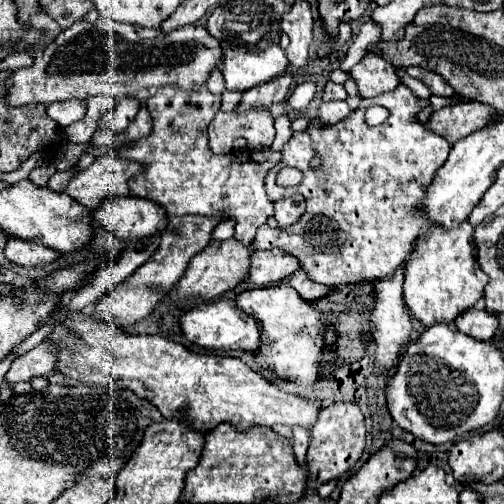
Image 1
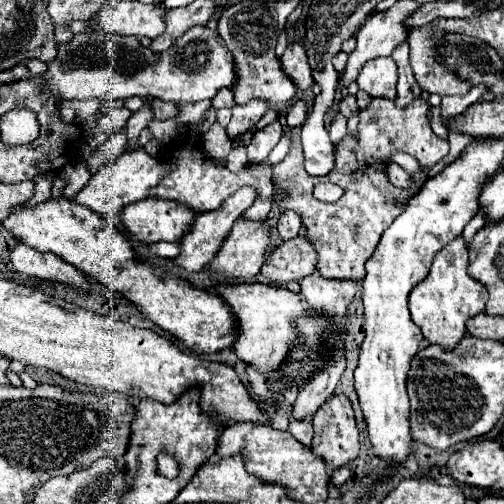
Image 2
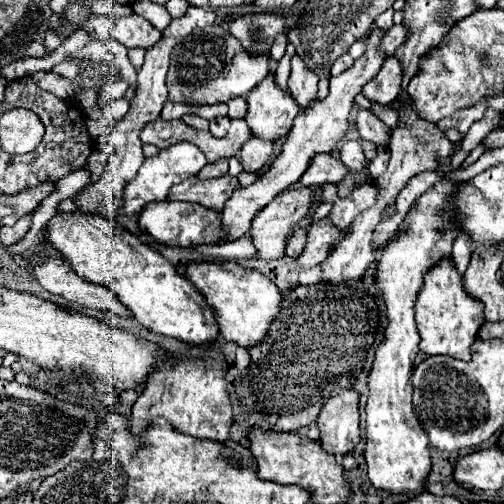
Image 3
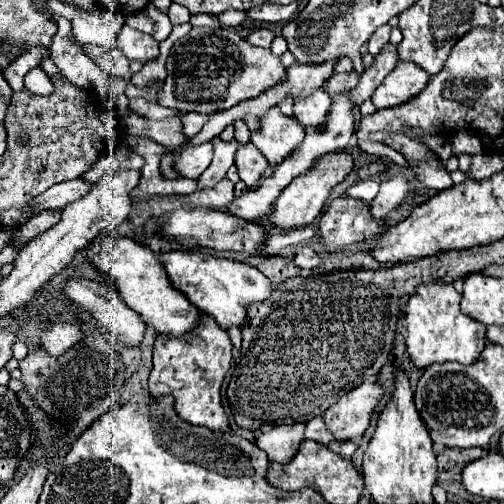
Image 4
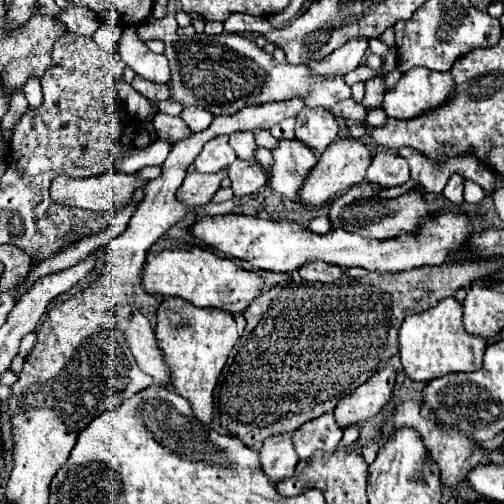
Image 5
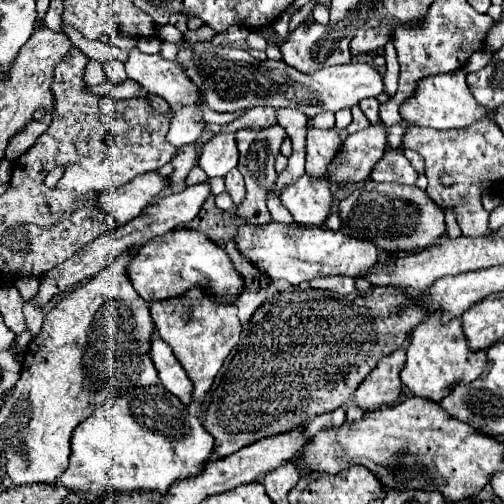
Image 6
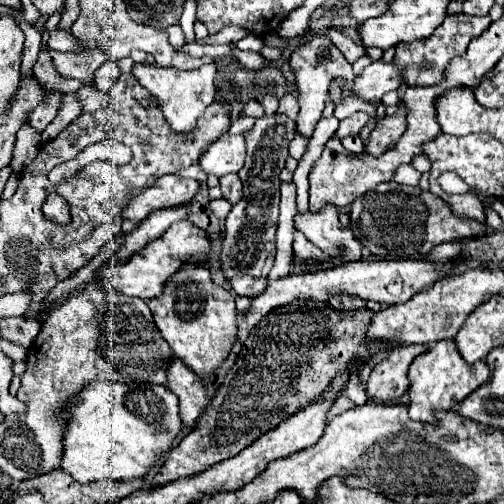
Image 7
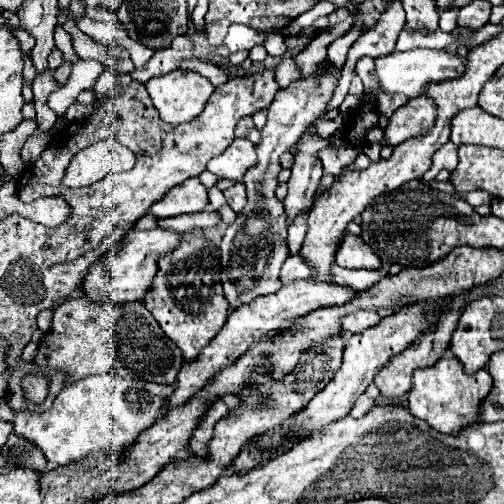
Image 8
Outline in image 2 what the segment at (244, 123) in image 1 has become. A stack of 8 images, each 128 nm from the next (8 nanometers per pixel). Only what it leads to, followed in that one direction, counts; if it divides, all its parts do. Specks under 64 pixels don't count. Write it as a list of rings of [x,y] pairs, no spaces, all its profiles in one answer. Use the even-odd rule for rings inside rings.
[[[272,122],[264,130],[256,132],[254,138],[250,140],[248,148],[246,148],[248,150],[248,162],[250,164],[262,162],[272,152],[272,148],[278,144],[280,138],[282,138],[282,126],[280,126],[280,122]],[[214,124],[210,132],[202,138],[202,148],[212,160],[224,160],[228,156],[228,134],[220,124]]]

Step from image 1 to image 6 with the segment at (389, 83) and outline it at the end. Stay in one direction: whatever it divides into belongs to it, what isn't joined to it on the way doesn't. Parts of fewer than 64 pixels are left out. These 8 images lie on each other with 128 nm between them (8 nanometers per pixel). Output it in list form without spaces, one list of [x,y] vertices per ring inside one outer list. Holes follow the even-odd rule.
[[[448,72],[448,74],[436,74],[424,78],[418,84],[418,90],[400,106],[400,116],[408,124],[418,124],[418,126],[430,126],[436,130],[460,130],[466,128],[482,118],[488,118],[490,112],[484,110],[480,104],[476,104],[474,96],[468,90],[466,84],[466,72]]]

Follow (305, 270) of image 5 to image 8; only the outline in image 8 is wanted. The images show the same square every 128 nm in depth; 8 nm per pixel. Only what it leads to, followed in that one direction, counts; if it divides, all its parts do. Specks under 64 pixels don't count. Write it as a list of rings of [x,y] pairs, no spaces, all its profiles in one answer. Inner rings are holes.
[[[356,312],[356,314],[348,314],[342,318],[342,328],[344,332],[350,332],[350,334],[360,334],[372,326],[376,326],[382,318],[376,314],[376,312]]]

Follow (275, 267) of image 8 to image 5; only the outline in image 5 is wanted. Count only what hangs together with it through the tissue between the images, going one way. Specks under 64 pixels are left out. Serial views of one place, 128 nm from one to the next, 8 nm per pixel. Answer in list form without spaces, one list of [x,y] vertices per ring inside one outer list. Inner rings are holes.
[[[234,132],[230,134],[230,146],[236,150],[238,158],[244,158],[248,162],[254,162],[256,164],[256,140],[254,140],[254,134],[252,132]]]

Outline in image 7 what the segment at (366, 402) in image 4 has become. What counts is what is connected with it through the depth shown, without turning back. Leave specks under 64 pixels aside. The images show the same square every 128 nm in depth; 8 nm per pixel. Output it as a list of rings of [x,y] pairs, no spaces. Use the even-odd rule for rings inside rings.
[[[398,346],[378,364],[374,364],[366,382],[368,396],[378,402],[394,402],[408,390],[408,368],[416,356],[426,352],[428,346]]]

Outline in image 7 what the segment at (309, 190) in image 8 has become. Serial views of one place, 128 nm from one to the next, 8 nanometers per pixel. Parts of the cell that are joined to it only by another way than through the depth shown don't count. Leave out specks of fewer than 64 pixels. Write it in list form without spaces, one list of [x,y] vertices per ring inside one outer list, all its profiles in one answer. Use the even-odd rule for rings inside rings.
[[[316,36],[310,44],[300,46],[292,58],[290,58],[290,66],[296,74],[296,86],[298,86],[298,102],[300,102],[300,114],[296,118],[296,132],[300,136],[304,136],[308,142],[312,138],[312,132],[318,124],[318,120],[322,118],[322,110],[324,110],[324,98],[328,96],[328,88],[334,76],[346,76],[346,72],[352,72],[352,66],[348,66],[346,58],[340,54],[340,50],[330,42],[330,38],[326,36]]]

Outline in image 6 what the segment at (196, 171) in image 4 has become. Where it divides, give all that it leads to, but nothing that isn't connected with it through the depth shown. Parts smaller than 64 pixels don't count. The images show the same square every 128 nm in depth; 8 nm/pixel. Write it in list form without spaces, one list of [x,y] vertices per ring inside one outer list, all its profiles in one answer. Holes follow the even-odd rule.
[[[220,134],[210,138],[200,152],[200,168],[210,176],[226,176],[238,164],[238,146],[234,134]]]

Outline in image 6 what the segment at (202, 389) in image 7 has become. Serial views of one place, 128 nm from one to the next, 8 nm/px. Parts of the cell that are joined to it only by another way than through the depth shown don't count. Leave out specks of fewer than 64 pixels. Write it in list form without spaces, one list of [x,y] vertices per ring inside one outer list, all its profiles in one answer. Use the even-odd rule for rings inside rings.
[[[158,334],[152,336],[150,356],[154,360],[154,366],[158,370],[158,376],[164,384],[164,388],[170,390],[174,396],[180,398],[182,404],[188,406],[192,402],[192,380],[188,378],[188,374],[184,372],[184,368],[176,360],[176,356],[172,354],[170,346],[164,340],[160,340]]]

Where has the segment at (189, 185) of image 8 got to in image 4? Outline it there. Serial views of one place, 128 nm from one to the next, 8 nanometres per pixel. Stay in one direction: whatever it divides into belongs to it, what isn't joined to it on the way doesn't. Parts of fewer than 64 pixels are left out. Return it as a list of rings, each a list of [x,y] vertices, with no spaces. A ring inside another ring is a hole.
[[[76,178],[70,182],[60,182],[50,186],[42,196],[36,198],[36,210],[54,210],[54,208],[66,208],[68,204],[80,200],[80,196],[84,196],[84,192],[88,192],[90,182]]]

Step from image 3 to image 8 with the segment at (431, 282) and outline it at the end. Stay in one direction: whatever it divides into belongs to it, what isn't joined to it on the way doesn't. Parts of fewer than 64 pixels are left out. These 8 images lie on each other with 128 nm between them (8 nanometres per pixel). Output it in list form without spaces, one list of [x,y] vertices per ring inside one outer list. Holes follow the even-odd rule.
[[[450,350],[438,360],[436,366],[416,370],[412,376],[412,390],[408,392],[408,410],[412,416],[428,422],[442,434],[458,434],[464,426],[478,422],[482,400],[492,388],[492,376],[486,370],[466,374]]]

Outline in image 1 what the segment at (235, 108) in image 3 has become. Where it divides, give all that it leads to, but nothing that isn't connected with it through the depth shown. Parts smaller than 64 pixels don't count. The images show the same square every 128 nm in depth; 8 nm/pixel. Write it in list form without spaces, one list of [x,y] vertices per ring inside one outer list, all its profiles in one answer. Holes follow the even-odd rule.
[[[214,70],[214,72],[210,74],[210,80],[208,80],[208,90],[210,90],[212,94],[222,94],[222,92],[226,90],[226,84],[224,84],[224,78],[222,78],[220,70]]]

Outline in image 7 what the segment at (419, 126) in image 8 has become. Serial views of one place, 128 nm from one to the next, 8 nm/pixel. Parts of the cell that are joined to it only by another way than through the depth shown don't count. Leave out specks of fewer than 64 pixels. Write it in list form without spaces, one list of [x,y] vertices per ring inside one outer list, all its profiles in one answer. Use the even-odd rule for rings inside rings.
[[[400,102],[400,108],[398,108],[396,114],[386,116],[384,120],[380,120],[376,124],[364,152],[372,154],[372,156],[380,156],[390,144],[394,144],[406,132],[406,128],[408,128],[406,116],[408,116],[408,108],[406,108],[404,102]]]

